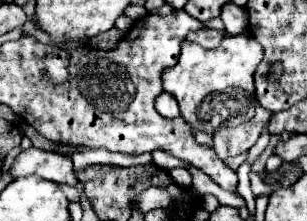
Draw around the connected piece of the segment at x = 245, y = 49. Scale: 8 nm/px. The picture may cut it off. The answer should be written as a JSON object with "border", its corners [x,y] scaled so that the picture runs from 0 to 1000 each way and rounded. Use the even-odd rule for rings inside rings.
{"border":[[[805,149],[733,167],[707,222],[661,222],[655,204],[596,186],[583,285],[531,330],[531,403],[577,448],[596,538],[635,593],[694,602],[720,575],[772,575],[831,520],[824,339],[850,267],[857,213]]]}

